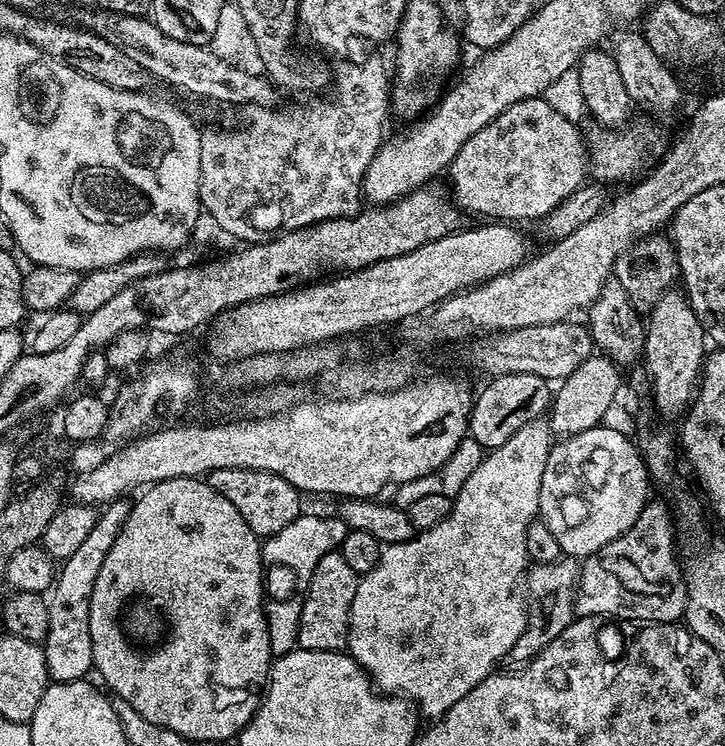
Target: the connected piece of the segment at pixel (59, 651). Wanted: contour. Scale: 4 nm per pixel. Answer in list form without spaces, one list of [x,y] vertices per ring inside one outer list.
[[[128,498],[112,500],[103,505],[98,522],[90,535],[78,546],[75,554],[70,554],[59,565],[55,581],[47,597],[50,626],[43,642],[46,654],[46,666],[49,677],[56,682],[82,680],[93,671],[92,643],[90,642],[90,594],[94,594],[94,582],[98,578],[98,570],[102,570],[102,562],[106,562],[106,554],[110,554],[110,546],[114,546],[114,538],[122,534],[122,526],[130,514],[133,501]]]

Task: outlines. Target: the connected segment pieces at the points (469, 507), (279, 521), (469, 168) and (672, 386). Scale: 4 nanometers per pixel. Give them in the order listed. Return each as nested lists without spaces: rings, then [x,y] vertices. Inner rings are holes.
[[[541,418],[526,422],[526,426],[514,433],[502,446],[491,449],[483,457],[481,464],[462,490],[452,500],[452,508],[448,516],[438,522],[438,526],[417,531],[406,542],[390,544],[380,549],[378,566],[370,570],[365,576],[360,577],[360,585],[354,594],[354,602],[350,606],[350,622],[348,623],[348,643],[346,651],[349,656],[360,663],[361,668],[368,673],[373,685],[381,693],[389,696],[399,696],[411,702],[418,709],[419,715],[439,718],[447,714],[450,706],[458,702],[458,698],[466,698],[478,682],[482,682],[487,676],[497,671],[496,663],[511,653],[512,647],[518,642],[518,638],[524,633],[524,629],[530,623],[530,612],[526,607],[526,589],[524,587],[524,574],[529,567],[528,551],[526,550],[526,534],[528,527],[540,514],[540,486],[542,484],[542,470],[546,468],[546,458],[550,454],[554,443],[554,434],[548,426],[547,419]]]
[[[231,468],[209,472],[206,479],[211,488],[218,490],[218,494],[222,494],[222,498],[226,498],[226,502],[230,502],[238,514],[242,514],[246,526],[250,526],[250,530],[254,530],[254,534],[261,538],[278,534],[278,530],[290,526],[294,518],[301,516],[301,493],[278,474]]]
[[[531,96],[530,98],[526,98],[522,102],[514,102],[514,106],[510,106],[506,110],[502,110],[502,114],[498,114],[498,118],[494,118],[494,122],[490,122],[486,126],[482,126],[482,130],[478,130],[478,134],[474,134],[474,138],[470,138],[470,142],[466,142],[466,146],[462,146],[462,150],[458,150],[458,154],[454,159],[452,159],[452,163],[448,165],[446,169],[446,176],[449,176],[452,179],[452,184],[450,183],[450,195],[451,199],[454,201],[456,208],[459,209],[461,213],[467,214],[469,212],[472,216],[484,216],[480,218],[487,218],[492,222],[520,222],[516,220],[535,220],[535,222],[540,222],[544,217],[551,214],[551,211],[554,210],[555,207],[558,207],[560,203],[562,203],[566,198],[569,198],[570,195],[574,194],[575,191],[578,191],[579,188],[583,187],[586,183],[586,177],[589,175],[590,165],[588,162],[588,150],[586,147],[586,136],[583,131],[579,132],[576,129],[576,124],[572,120],[567,120],[566,117],[563,116],[562,113],[559,112],[558,109],[555,108],[554,105],[548,101],[548,98],[541,98],[538,96]]]
[[[669,290],[665,292],[662,298],[658,298],[658,302],[652,307],[652,311],[646,320],[642,368],[650,381],[650,388],[652,384],[652,400],[656,403],[656,408],[662,415],[678,415],[677,417],[679,417],[689,407],[694,396],[694,389],[698,384],[698,377],[702,372],[702,365],[706,359],[704,344],[706,345],[704,327],[700,325],[694,310],[688,305],[687,295],[680,290]]]

